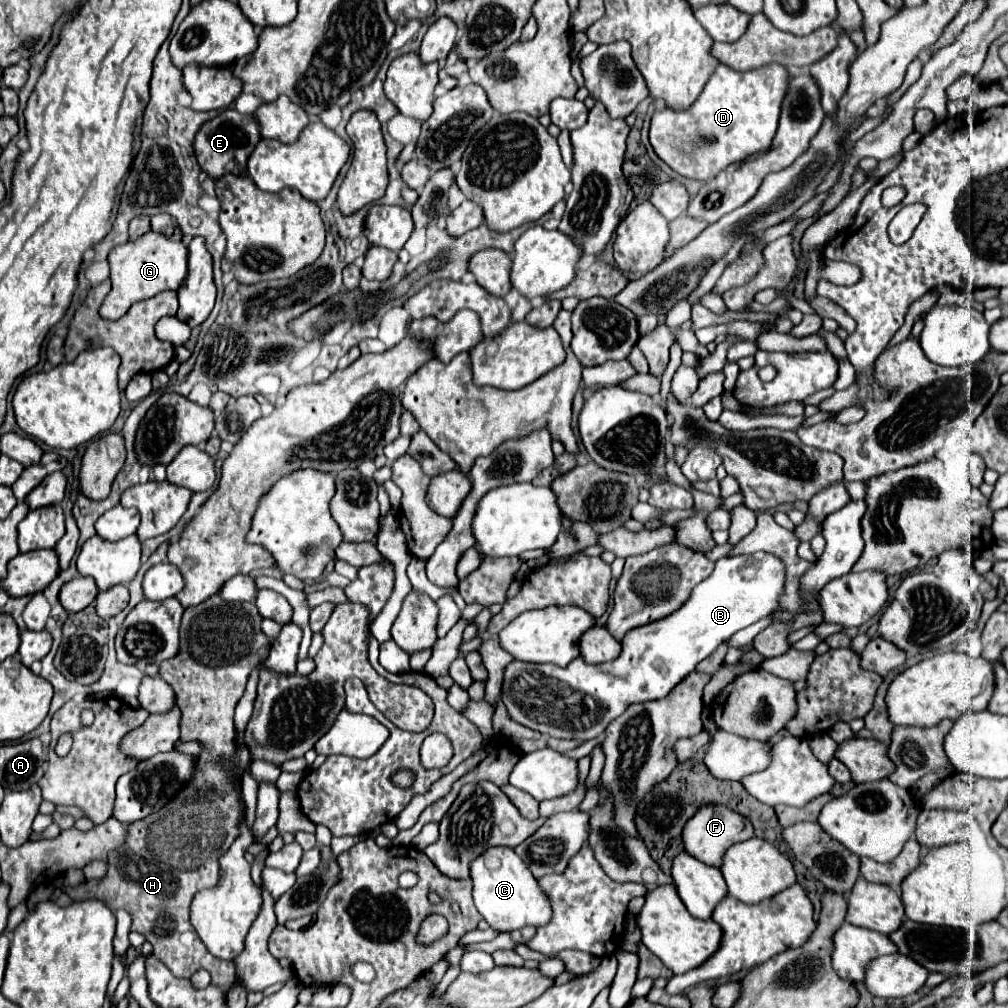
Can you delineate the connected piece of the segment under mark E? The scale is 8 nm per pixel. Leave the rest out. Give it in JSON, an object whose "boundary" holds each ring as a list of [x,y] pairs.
{"boundary":[[[227,108],[221,114],[217,114],[213,120],[201,126],[201,130],[195,136],[195,154],[199,160],[199,166],[207,176],[221,178],[225,174],[235,176],[247,176],[247,158],[261,140],[261,130],[257,128],[255,116],[243,116],[235,108]]]}

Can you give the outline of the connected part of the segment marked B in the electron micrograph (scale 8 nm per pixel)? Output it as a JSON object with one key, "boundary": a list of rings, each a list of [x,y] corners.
{"boundary":[[[755,552],[749,556],[729,556],[719,558],[715,562],[715,570],[709,578],[695,586],[691,598],[671,616],[657,620],[653,624],[633,628],[623,638],[623,652],[613,662],[603,664],[587,664],[583,658],[575,658],[569,666],[559,668],[555,664],[529,664],[513,660],[505,668],[503,680],[503,694],[501,700],[505,702],[509,716],[541,734],[553,738],[567,738],[567,740],[591,740],[605,732],[607,724],[621,716],[629,704],[659,700],[665,698],[685,676],[689,676],[695,666],[711,656],[715,648],[725,642],[735,632],[771,616],[779,610],[779,598],[785,594],[785,564],[767,552]]]}

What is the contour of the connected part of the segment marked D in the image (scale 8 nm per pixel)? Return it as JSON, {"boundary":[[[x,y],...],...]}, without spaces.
{"boundary":[[[719,64],[697,102],[687,110],[657,110],[651,118],[649,140],[655,154],[677,174],[693,180],[711,180],[729,164],[771,146],[777,132],[781,100],[789,90],[791,74],[781,64],[737,72]]]}

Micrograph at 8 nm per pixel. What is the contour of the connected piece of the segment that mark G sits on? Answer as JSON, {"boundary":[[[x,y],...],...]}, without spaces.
{"boundary":[[[147,232],[139,236],[135,242],[127,242],[123,246],[115,246],[109,252],[111,266],[111,292],[103,300],[99,314],[107,320],[119,320],[131,304],[151,298],[163,290],[177,290],[187,276],[187,246],[181,240],[167,238],[157,232]]]}

